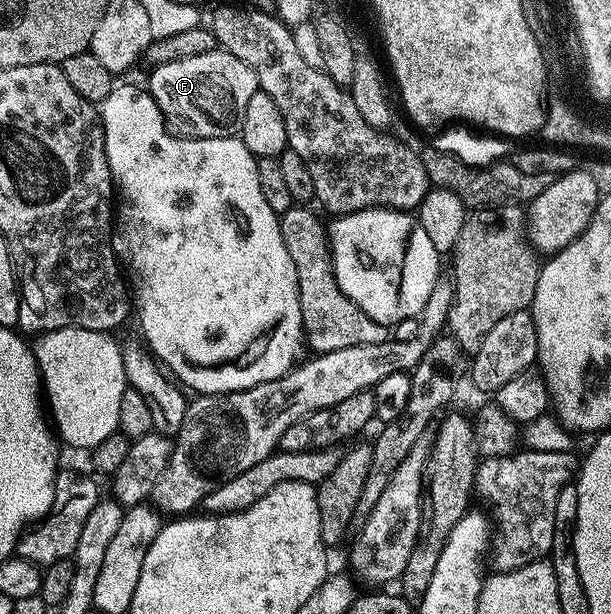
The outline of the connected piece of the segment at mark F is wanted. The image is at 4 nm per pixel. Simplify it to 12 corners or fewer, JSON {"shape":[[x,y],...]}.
{"shape":[[216,47],[150,70],[168,129],[233,137],[257,75]]}

